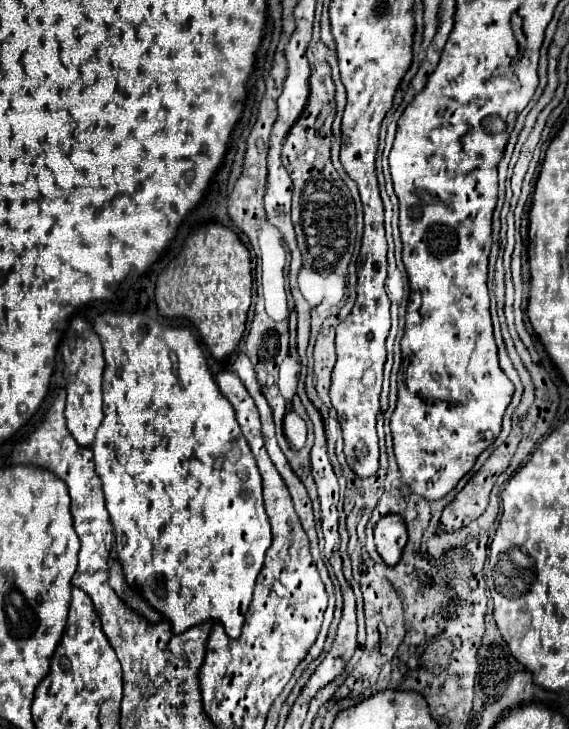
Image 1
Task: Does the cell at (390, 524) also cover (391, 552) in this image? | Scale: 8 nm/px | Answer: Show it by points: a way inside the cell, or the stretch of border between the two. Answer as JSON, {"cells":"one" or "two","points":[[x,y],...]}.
{"cells":"one","points":[[390,538]]}

